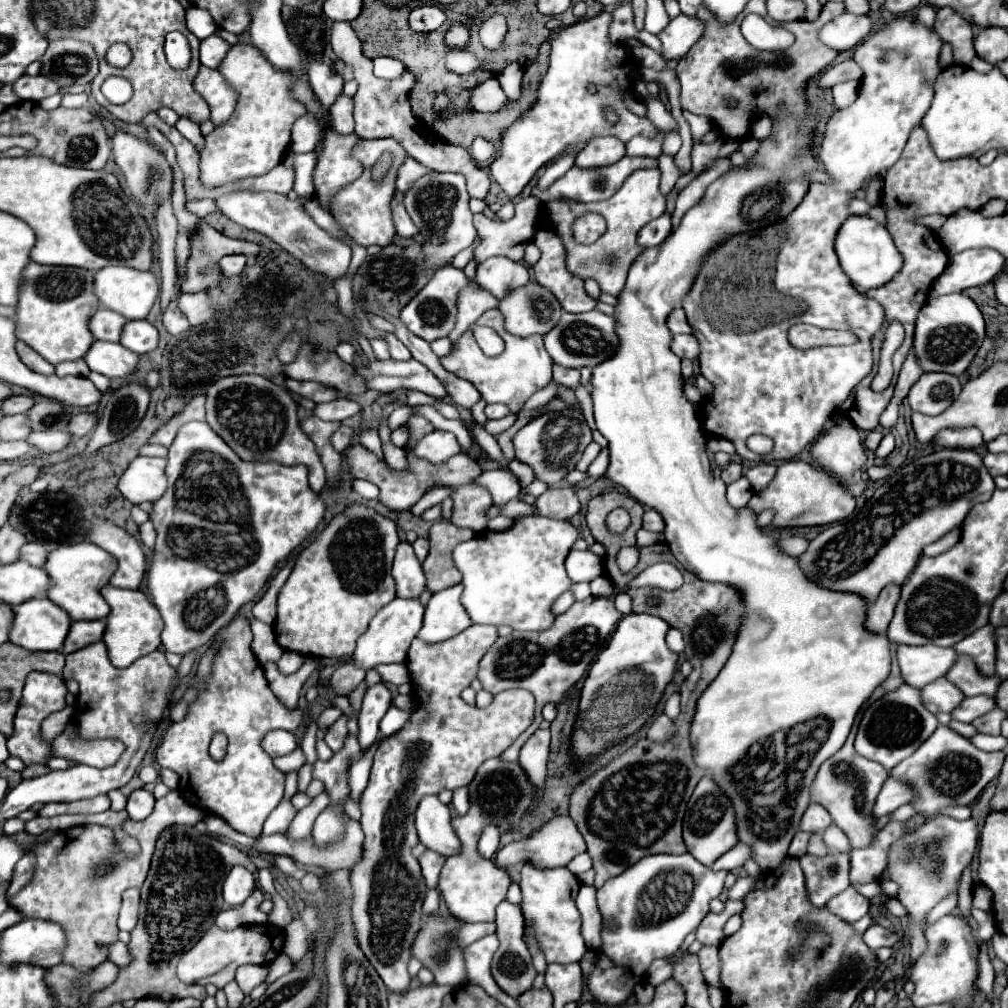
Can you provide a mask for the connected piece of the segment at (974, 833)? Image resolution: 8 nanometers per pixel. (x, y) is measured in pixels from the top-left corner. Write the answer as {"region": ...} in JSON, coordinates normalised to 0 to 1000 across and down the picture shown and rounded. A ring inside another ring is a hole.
{"region":[[[931,809],[929,813],[917,814],[909,822],[897,826],[893,832],[889,832],[881,842],[881,858],[877,866],[883,870],[883,874],[889,874],[893,878],[891,882],[891,894],[901,904],[903,912],[903,938],[905,938],[905,951],[913,949],[917,945],[917,932],[915,932],[915,908],[921,908],[921,904],[931,898],[937,890],[940,890],[944,884],[950,882],[952,870],[956,860],[964,854],[970,840],[970,816],[968,813],[950,814],[944,811]]]}

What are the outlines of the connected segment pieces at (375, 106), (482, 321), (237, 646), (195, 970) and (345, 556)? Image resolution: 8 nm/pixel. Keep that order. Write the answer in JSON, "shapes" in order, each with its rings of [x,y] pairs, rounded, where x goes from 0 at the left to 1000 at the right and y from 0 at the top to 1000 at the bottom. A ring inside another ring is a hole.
{"shapes":[[[[331,23],[329,25],[329,49],[335,59],[339,59],[343,64],[349,66],[351,77],[355,82],[355,92],[351,94],[351,120],[353,120],[353,134],[359,138],[375,138],[375,136],[389,136],[393,138],[407,156],[411,156],[415,162],[419,162],[425,168],[431,170],[450,170],[458,172],[462,176],[462,183],[466,195],[480,197],[486,186],[484,174],[472,164],[472,160],[464,154],[462,148],[450,146],[437,136],[433,136],[429,130],[419,124],[409,114],[407,108],[407,88],[411,84],[411,74],[407,70],[401,70],[401,74],[391,79],[376,78],[371,75],[369,59],[361,57],[359,45],[347,27],[347,23]]],[[[494,307],[482,309],[474,318],[474,322],[484,322],[492,326],[492,330],[500,336],[502,346],[494,354],[482,354],[478,346],[474,344],[468,328],[458,330],[458,334],[452,338],[452,344],[446,352],[438,354],[438,362],[443,368],[448,368],[456,376],[462,376],[470,380],[470,384],[476,388],[482,400],[500,400],[506,404],[508,410],[514,410],[516,404],[524,398],[528,390],[542,384],[548,378],[548,354],[540,346],[538,332],[526,332],[526,334],[512,334],[500,326],[500,314]]],[[[232,612],[212,638],[218,638],[218,646],[214,648],[210,670],[204,678],[190,676],[198,689],[188,699],[187,709],[169,719],[161,739],[155,743],[155,755],[161,763],[171,763],[179,769],[177,785],[185,795],[220,811],[234,824],[252,830],[282,789],[282,767],[270,759],[258,735],[268,723],[292,725],[300,715],[300,707],[282,703],[268,686],[262,664],[248,644],[250,626],[244,614]],[[214,725],[226,731],[226,747],[216,757],[206,749],[206,739]]],[[[264,916],[264,918],[240,918],[230,924],[220,924],[214,918],[210,918],[202,930],[179,951],[177,955],[177,969],[183,975],[196,975],[196,973],[220,973],[226,975],[232,971],[234,959],[242,955],[262,957],[270,955],[282,939],[282,928],[278,928],[278,922]]],[[[347,501],[341,509],[333,511],[327,521],[308,539],[294,555],[294,561],[278,584],[276,590],[276,612],[274,612],[274,636],[280,644],[300,648],[304,652],[338,653],[348,651],[353,644],[353,636],[363,628],[365,618],[379,600],[393,592],[393,580],[387,570],[389,555],[395,535],[395,525],[389,515],[375,511],[371,505],[361,501]]]]}

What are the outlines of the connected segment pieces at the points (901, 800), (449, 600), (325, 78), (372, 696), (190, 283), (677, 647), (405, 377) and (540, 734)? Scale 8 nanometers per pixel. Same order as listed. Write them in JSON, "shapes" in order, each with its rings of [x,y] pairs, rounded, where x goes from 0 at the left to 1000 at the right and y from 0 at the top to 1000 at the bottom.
{"shapes":[[[[881,771],[869,793],[867,811],[869,813],[877,811],[877,809],[889,805],[893,799],[899,799],[899,795],[903,795],[903,783],[899,783],[899,779],[891,779],[891,775]]],[[[450,580],[427,592],[415,634],[423,638],[438,638],[468,620],[464,608],[456,600],[456,588],[458,580]]],[[[315,63],[315,64],[308,64],[306,66],[306,74],[300,74],[302,78],[308,76],[308,86],[312,90],[312,94],[315,96],[315,100],[319,102],[321,108],[327,108],[331,104],[331,100],[337,96],[339,92],[339,76],[335,72],[331,72],[325,64]]],[[[375,678],[363,686],[359,703],[357,703],[357,713],[355,713],[355,719],[357,719],[355,735],[357,735],[359,747],[365,745],[373,737],[375,725],[377,725],[375,719],[387,699],[389,699],[389,689],[381,678]]],[[[198,217],[194,229],[188,233],[188,255],[187,255],[187,265],[185,265],[185,277],[181,281],[181,291],[198,291],[198,289],[208,289],[218,283],[220,277],[220,267],[216,259],[222,253],[230,251],[242,251],[242,253],[258,253],[258,243],[250,239],[238,239],[238,237],[228,237],[222,231],[210,227],[202,217]]],[[[665,624],[663,630],[661,630],[661,638],[663,638],[663,644],[669,646],[669,648],[677,648],[679,644],[679,636],[677,636],[677,628],[673,624]]],[[[405,356],[405,358],[379,358],[369,360],[367,364],[355,364],[355,370],[363,376],[365,386],[375,386],[379,390],[395,388],[395,386],[409,386],[419,388],[429,394],[442,394],[442,386],[438,380],[419,362],[417,358]]],[[[534,723],[522,739],[516,743],[516,759],[522,763],[522,769],[532,779],[536,793],[540,783],[540,771],[542,771],[542,755],[544,755],[544,741],[546,741],[546,725]]]]}

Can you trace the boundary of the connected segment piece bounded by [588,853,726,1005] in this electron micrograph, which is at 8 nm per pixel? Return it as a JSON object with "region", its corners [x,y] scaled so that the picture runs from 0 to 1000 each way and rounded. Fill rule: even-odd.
{"region":[[[685,846],[679,848],[641,848],[633,852],[625,862],[607,870],[593,882],[593,900],[597,910],[609,910],[613,914],[613,922],[605,924],[599,918],[599,936],[593,945],[591,961],[583,971],[583,979],[591,993],[599,997],[615,997],[627,985],[629,977],[639,973],[641,961],[653,949],[667,949],[681,928],[692,920],[692,916],[702,906],[702,896],[712,890],[718,882],[720,864],[706,864],[704,860],[692,856]]]}

